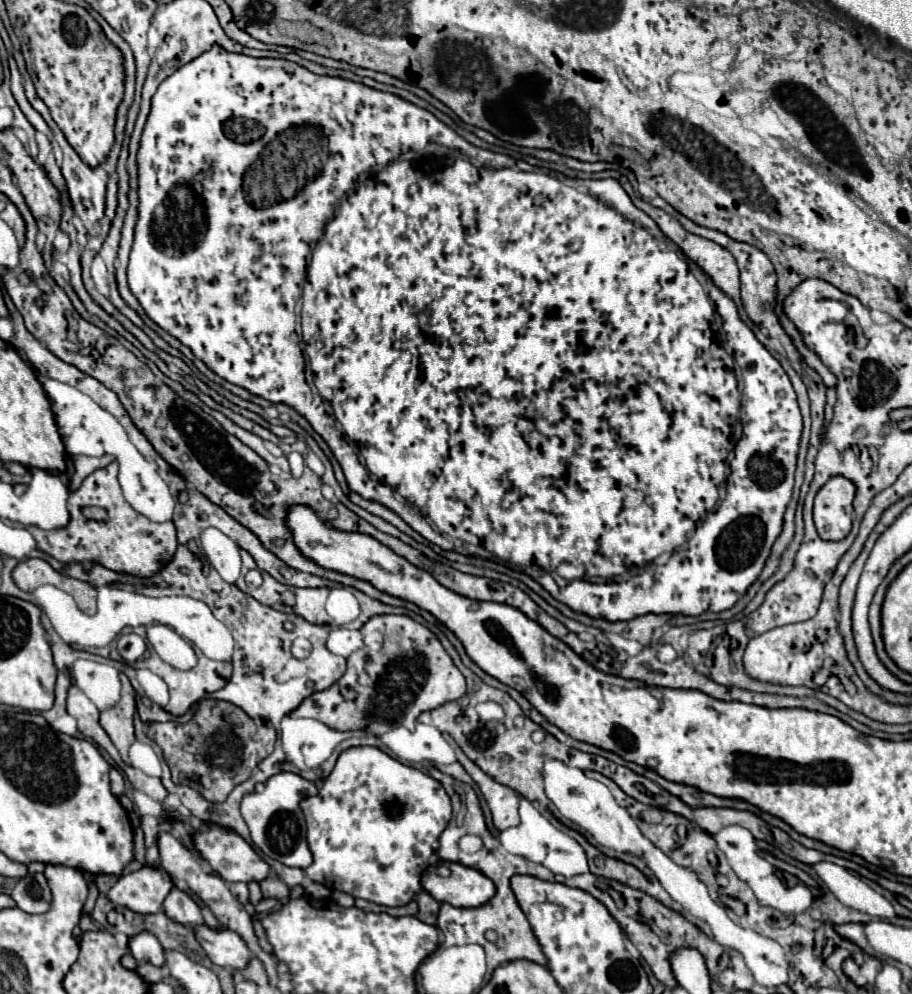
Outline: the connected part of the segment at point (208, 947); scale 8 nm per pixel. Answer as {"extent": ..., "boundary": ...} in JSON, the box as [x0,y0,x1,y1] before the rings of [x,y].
{"extent":[194,925,254,971],"boundary":[[[202,925],[202,927],[196,927],[194,931],[196,931],[198,943],[202,945],[202,949],[206,951],[206,955],[214,965],[242,971],[248,967],[250,959],[254,957],[250,955],[250,949],[246,947],[246,943],[242,943],[242,939],[238,939],[238,935],[234,935],[234,931],[230,929],[212,931],[208,929],[208,925]]]}

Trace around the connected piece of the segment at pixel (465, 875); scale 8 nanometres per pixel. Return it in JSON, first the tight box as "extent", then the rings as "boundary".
{"extent":[422,863,496,907],"boundary":[[[448,863],[448,869],[448,877],[436,875],[434,869],[426,869],[422,873],[422,887],[436,901],[450,903],[454,907],[478,907],[496,893],[494,883],[480,871],[460,863]]]}

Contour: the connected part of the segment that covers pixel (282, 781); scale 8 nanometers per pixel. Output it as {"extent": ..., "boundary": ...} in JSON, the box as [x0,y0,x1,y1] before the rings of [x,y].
{"extent":[240,773,316,869],"boundary":[[[276,773],[272,775],[262,791],[248,793],[242,799],[240,813],[250,829],[250,837],[254,845],[270,859],[276,859],[288,867],[300,867],[306,869],[312,863],[312,853],[306,843],[306,821],[304,813],[300,809],[300,799],[314,795],[316,785],[306,781],[304,777],[296,773]]]}

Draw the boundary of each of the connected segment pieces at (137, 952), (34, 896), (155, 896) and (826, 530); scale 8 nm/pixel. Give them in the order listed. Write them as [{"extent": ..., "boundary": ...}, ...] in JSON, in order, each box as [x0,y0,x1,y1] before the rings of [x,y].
[{"extent":[128,931,164,967],"boundary":[[[140,931],[138,935],[130,937],[128,949],[130,949],[132,957],[138,961],[148,961],[158,967],[164,965],[164,949],[158,943],[158,939],[154,935],[150,935],[148,931]]]},{"extent":[12,873,52,913],"boundary":[[[42,873],[22,877],[12,889],[12,899],[26,913],[46,913],[52,907],[52,895]]]},{"extent":[108,865,174,913],"boundary":[[[144,865],[134,873],[122,875],[108,891],[108,899],[116,905],[128,907],[136,913],[158,913],[166,895],[172,891],[174,881],[164,875],[160,867]]]},{"extent":[814,475,854,541],"boundary":[[[842,475],[830,477],[818,491],[814,499],[814,523],[822,539],[840,541],[850,533],[854,495],[854,483]]]}]

